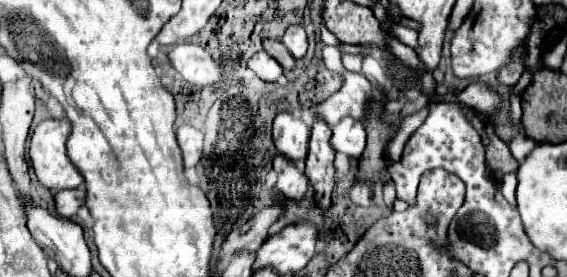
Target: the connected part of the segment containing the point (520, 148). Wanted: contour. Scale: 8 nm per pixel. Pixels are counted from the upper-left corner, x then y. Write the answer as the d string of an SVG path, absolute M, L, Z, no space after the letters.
M520 130L520 134L510 142L510 150L512 150L512 156L516 158L516 162L518 164L522 164L524 162L524 158L532 152L532 148L534 148L536 144L534 142L530 142L530 138L526 138L526 134L522 134L522 130Z

